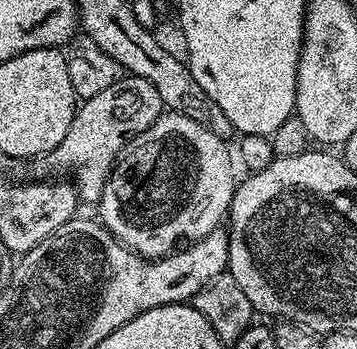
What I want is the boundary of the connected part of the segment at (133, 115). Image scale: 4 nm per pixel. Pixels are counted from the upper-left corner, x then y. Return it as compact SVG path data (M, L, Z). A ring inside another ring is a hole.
M125 75L95 97L84 100L73 114L67 137L48 155L40 160L45 171L73 171L71 176L78 196L90 205L101 202L105 182L113 171L123 142L139 132L146 131L164 112L165 106L159 91L145 78Z

